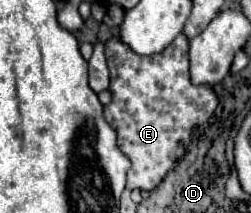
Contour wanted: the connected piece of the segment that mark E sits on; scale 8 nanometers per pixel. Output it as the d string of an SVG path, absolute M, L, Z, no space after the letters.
M178 34L164 52L154 56L134 54L124 42L114 38L106 42L106 58L112 102L104 106L104 118L116 130L118 146L132 162L126 188L150 192L174 168L178 158L184 156L192 130L208 122L218 106L218 98L212 88L192 86L188 74L188 38L184 34Z

